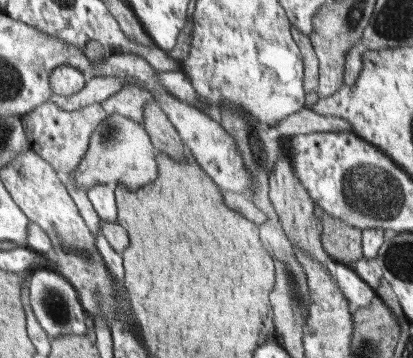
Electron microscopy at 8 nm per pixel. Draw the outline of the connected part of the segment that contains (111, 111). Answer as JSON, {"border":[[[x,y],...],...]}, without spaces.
{"border":[[[129,85],[109,96],[101,105],[108,116],[117,114],[142,124],[143,107],[147,101],[155,101],[155,97],[137,85]]]}

